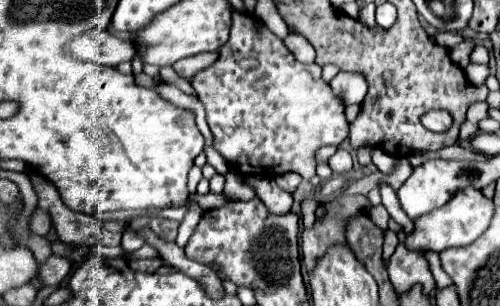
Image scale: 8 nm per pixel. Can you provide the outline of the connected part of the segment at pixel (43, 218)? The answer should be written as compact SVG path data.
M36 208L36 210L34 210L34 214L32 214L32 218L30 218L30 230L32 230L34 234L46 236L50 228L52 228L52 222L50 222L48 212L44 212L44 210Z

